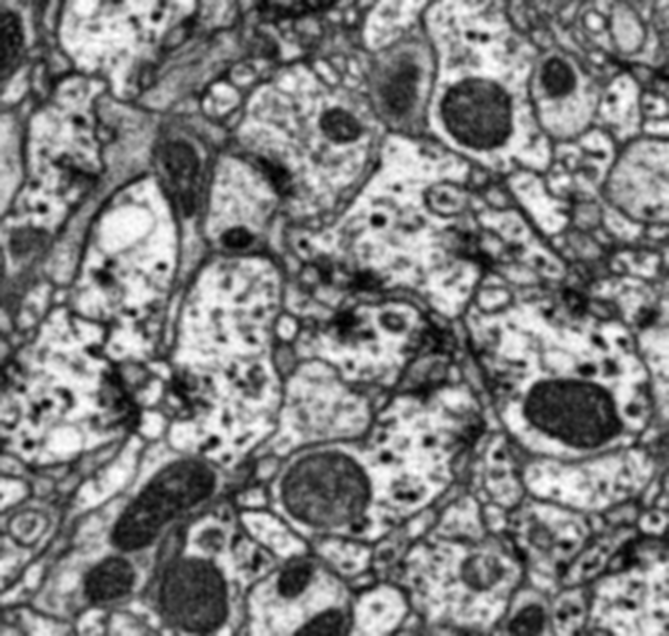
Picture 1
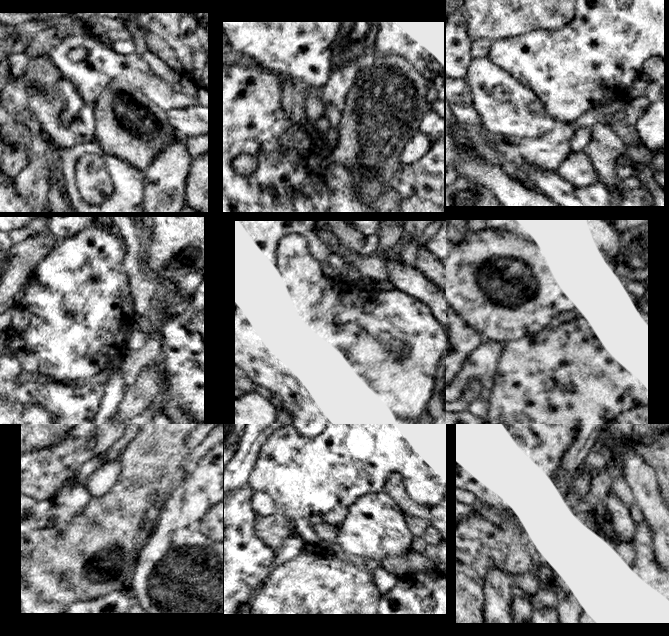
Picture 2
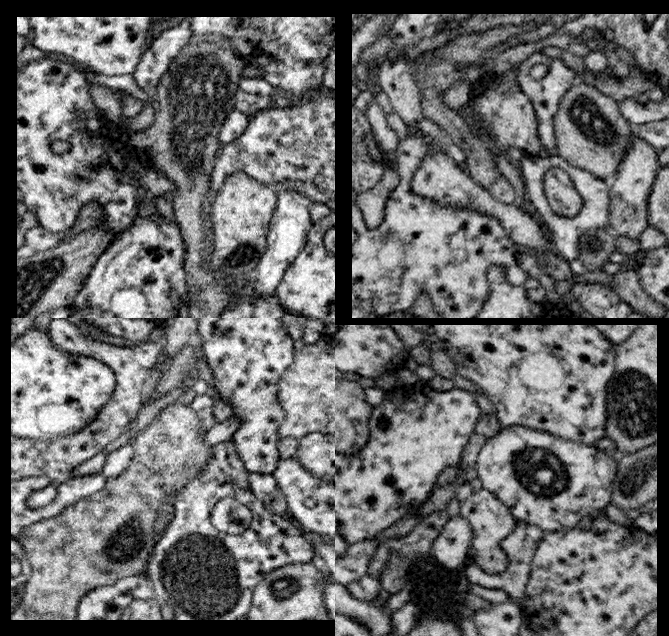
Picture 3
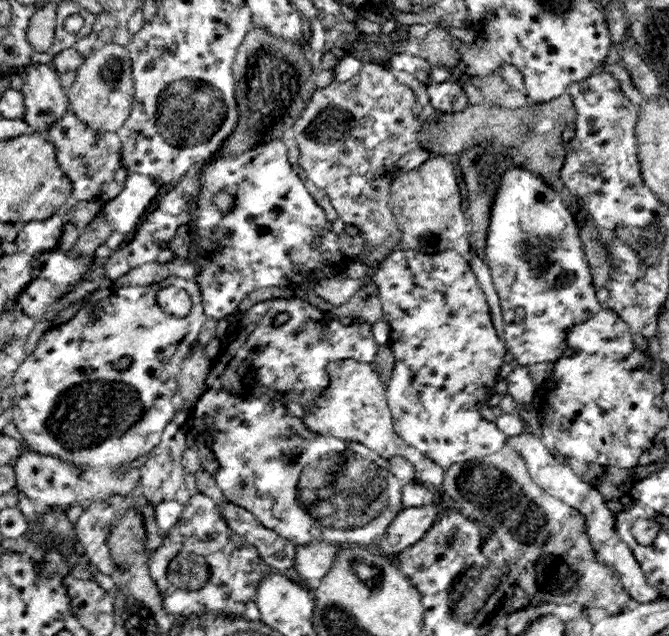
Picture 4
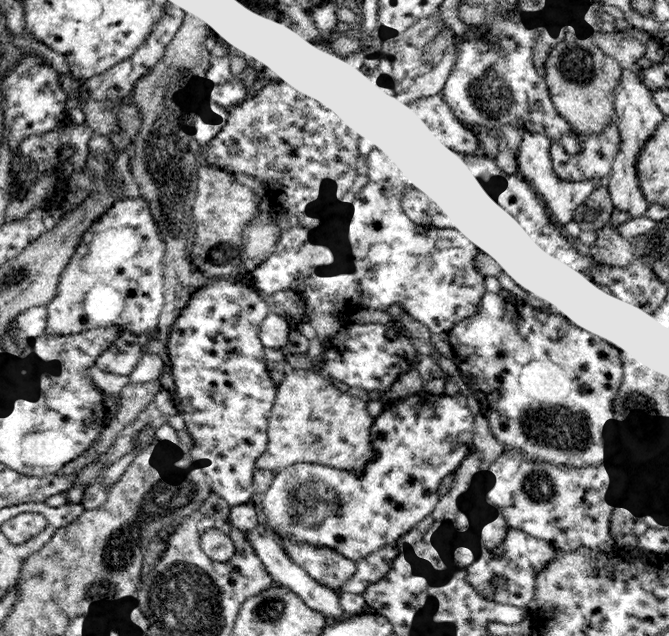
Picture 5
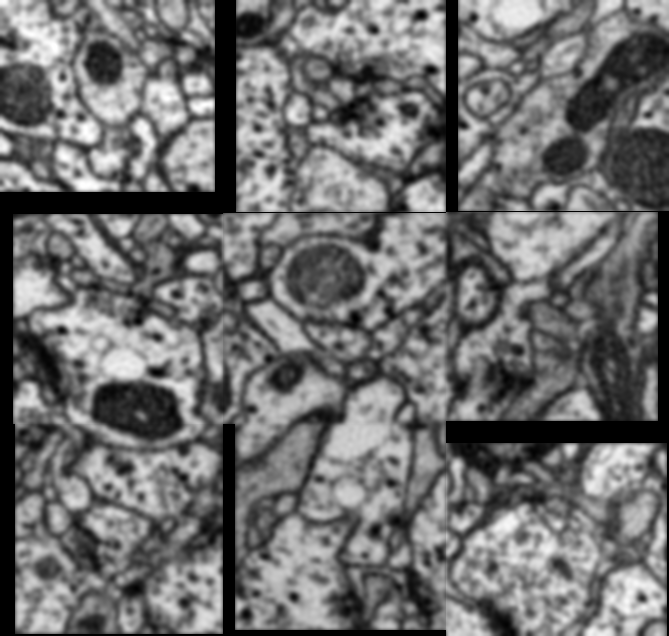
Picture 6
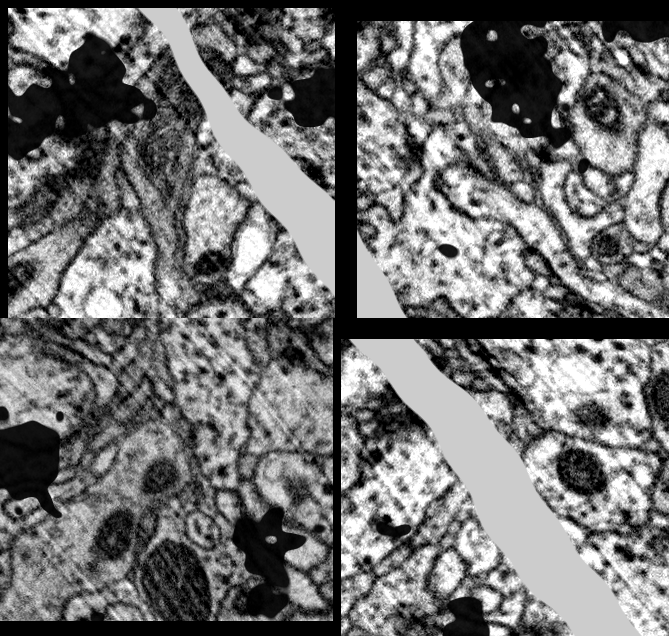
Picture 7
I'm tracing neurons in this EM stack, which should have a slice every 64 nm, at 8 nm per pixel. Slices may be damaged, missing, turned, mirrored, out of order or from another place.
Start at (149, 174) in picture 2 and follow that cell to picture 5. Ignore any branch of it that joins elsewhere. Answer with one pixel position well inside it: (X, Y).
(637, 117)

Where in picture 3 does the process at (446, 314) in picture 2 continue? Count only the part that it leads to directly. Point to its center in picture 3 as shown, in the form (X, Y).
(491, 522)

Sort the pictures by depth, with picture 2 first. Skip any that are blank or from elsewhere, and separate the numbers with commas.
2, 3, 7, 5, 6, 1, 4

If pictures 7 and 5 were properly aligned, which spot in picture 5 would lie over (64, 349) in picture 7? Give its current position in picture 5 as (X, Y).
(70, 372)

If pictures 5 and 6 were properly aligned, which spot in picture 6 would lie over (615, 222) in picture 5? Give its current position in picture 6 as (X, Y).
(170, 240)

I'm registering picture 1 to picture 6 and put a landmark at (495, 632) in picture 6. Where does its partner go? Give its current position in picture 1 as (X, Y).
(274, 189)

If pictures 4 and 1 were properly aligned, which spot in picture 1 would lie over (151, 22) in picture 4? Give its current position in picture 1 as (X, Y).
(517, 22)

